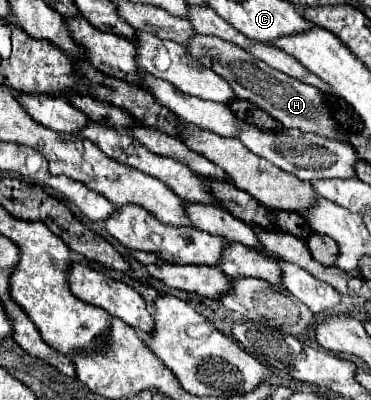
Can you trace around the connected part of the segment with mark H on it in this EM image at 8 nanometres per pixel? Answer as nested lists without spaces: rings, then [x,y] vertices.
[[[204,34],[190,36],[190,40],[186,44],[186,52],[194,60],[198,60],[202,66],[206,66],[206,68],[214,70],[218,76],[226,78],[226,82],[230,82],[230,86],[238,98],[246,98],[246,100],[254,102],[258,108],[266,110],[272,118],[276,118],[282,126],[316,132],[316,134],[322,134],[326,138],[334,138],[340,142],[344,140],[344,136],[340,134],[336,122],[332,120],[332,116],[324,104],[324,94],[318,88],[314,88],[310,84],[302,84],[302,82],[290,78],[288,74],[280,74],[278,70],[274,70],[268,64],[264,64],[262,60],[254,58],[240,46],[226,42],[222,38],[216,38],[216,36],[204,36]]]

